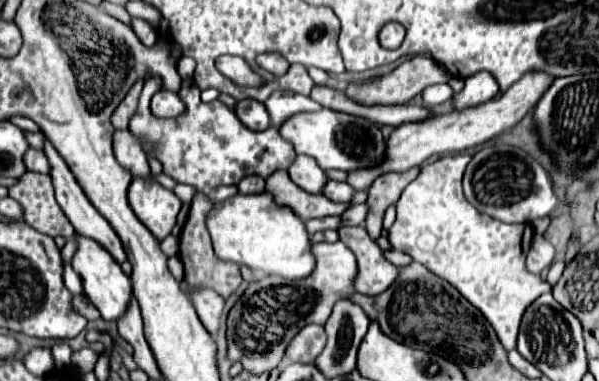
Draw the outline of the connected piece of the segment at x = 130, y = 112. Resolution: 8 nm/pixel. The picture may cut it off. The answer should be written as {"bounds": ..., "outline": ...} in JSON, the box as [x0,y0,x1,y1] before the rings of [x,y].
{"bounds":[112,82,144,130],"outline":[[[136,82],[132,86],[132,92],[128,92],[128,96],[122,100],[122,104],[116,108],[116,112],[112,114],[112,126],[118,130],[126,130],[130,118],[136,114],[136,106],[138,106],[138,98],[142,92],[142,84],[144,82]]]}

